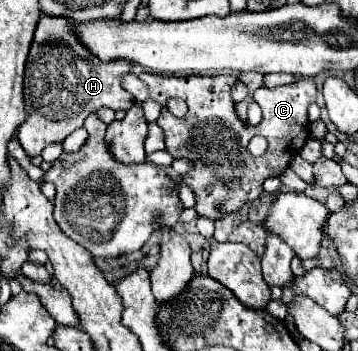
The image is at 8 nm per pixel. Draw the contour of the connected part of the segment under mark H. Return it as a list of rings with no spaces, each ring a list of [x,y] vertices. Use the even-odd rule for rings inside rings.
[[[41,17],[31,43],[23,85],[27,119],[17,129],[17,139],[29,157],[41,155],[49,143],[61,143],[77,127],[83,127],[87,115],[99,107],[127,111],[133,105],[131,93],[127,93],[119,81],[133,65],[127,65],[127,61],[97,61],[71,37],[71,25],[75,23],[57,17]]]

